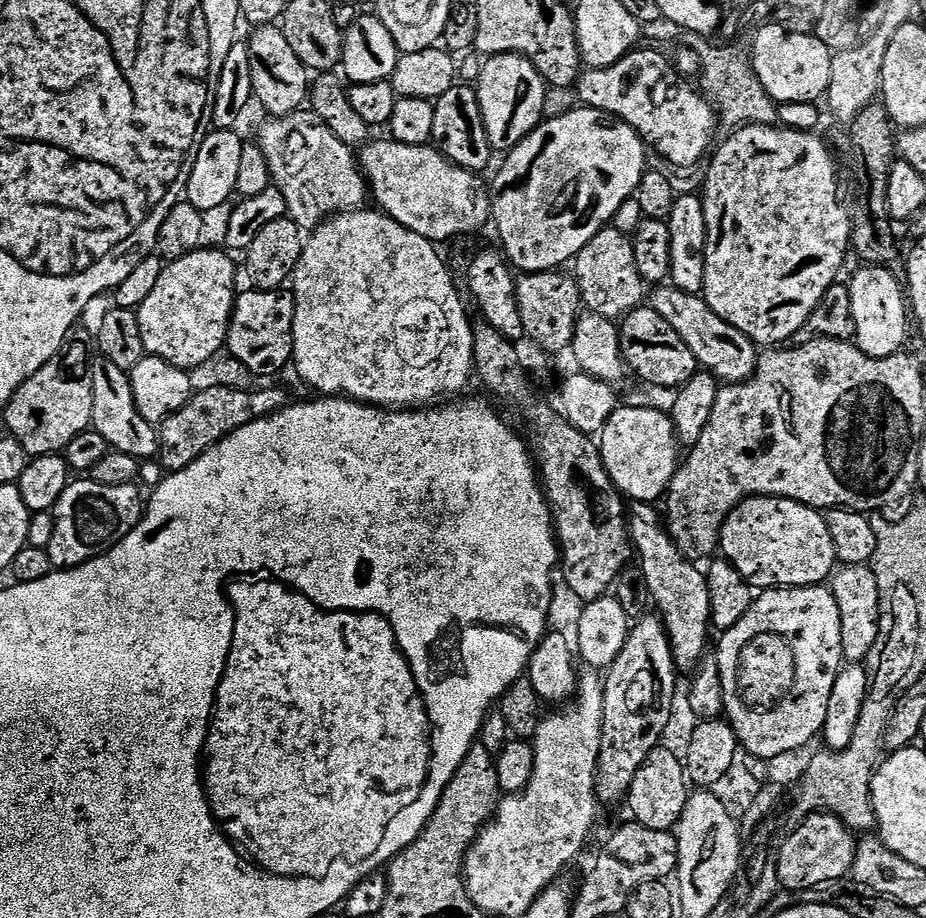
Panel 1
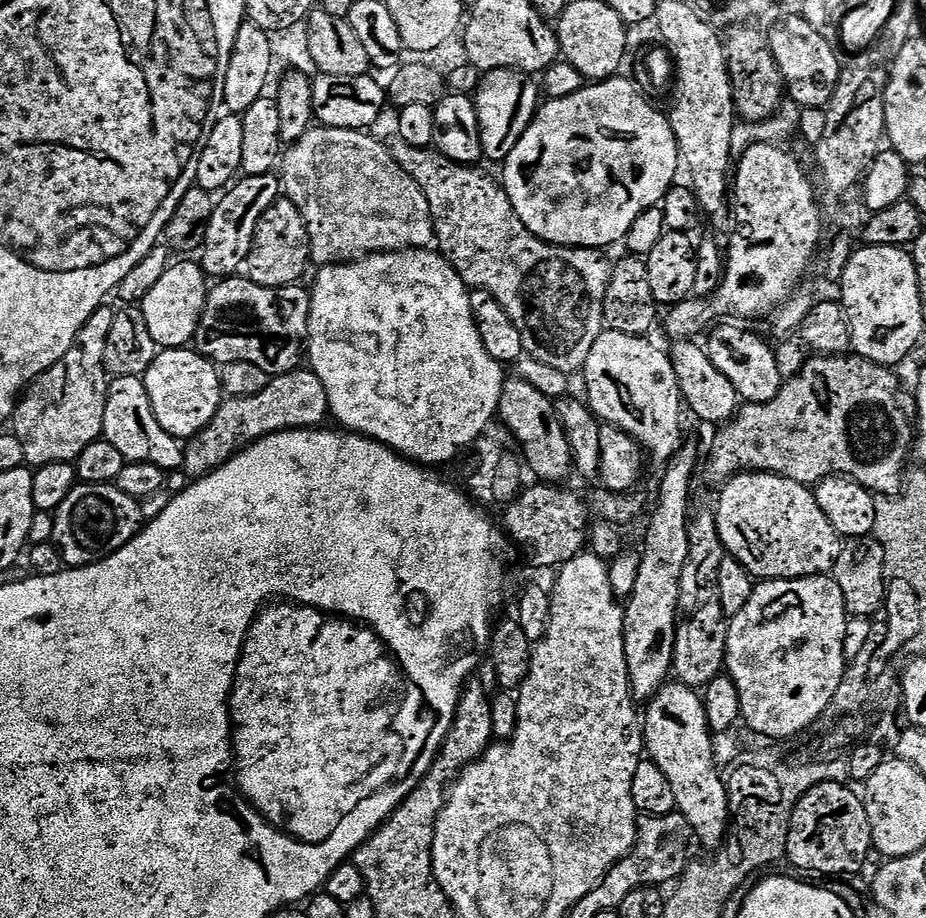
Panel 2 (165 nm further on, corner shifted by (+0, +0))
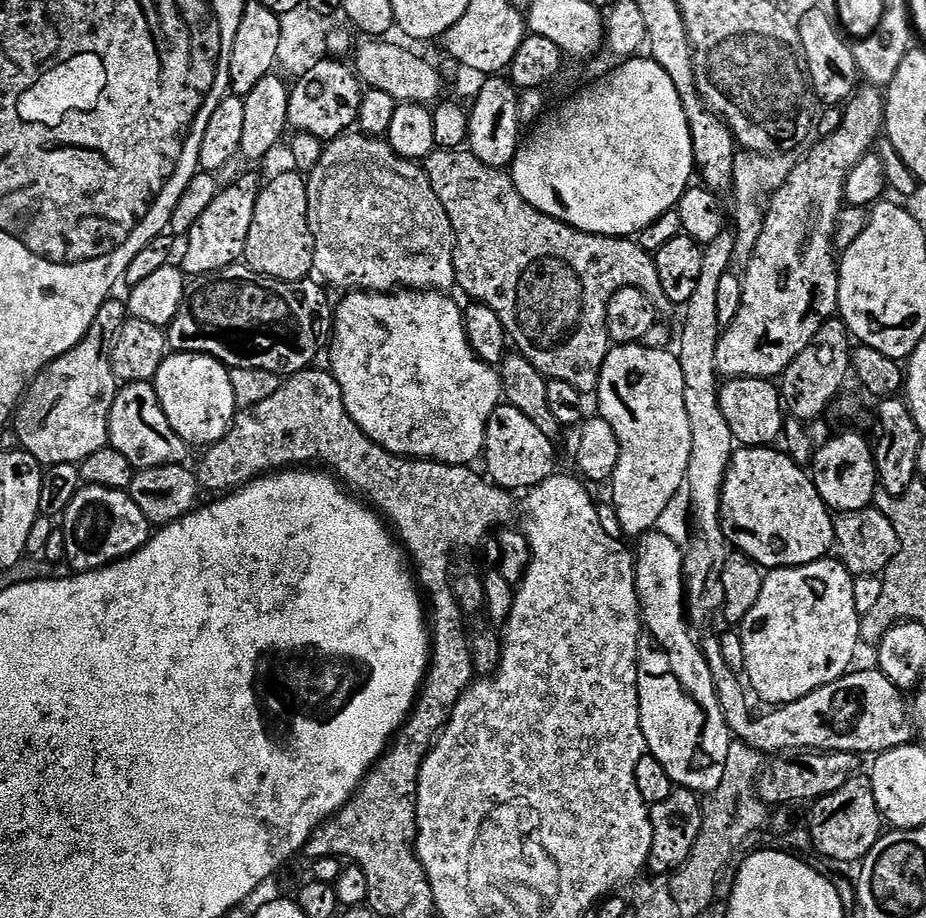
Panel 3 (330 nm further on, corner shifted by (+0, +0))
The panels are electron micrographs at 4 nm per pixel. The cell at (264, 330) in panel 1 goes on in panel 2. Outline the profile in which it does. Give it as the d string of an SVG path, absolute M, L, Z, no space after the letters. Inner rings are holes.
M240 274L221 279L211 285L208 300L204 303L204 313L194 341L195 351L220 366L250 362L250 366L259 366L261 370L266 370L270 378L285 376L287 372L297 371L305 359L311 306L312 297L309 289L304 286L267 288L258 286L253 280Z

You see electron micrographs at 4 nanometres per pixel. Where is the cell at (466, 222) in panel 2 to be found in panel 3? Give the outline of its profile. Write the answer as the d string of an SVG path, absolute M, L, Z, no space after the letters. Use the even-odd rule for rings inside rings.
M436 149L427 157L423 163L423 169L430 179L431 186L434 187L435 194L441 202L443 209L453 223L453 230L456 232L456 256L453 258L454 274L456 275L455 287L464 291L469 301L476 301L485 304L498 314L502 326L507 332L507 339L514 345L515 351L528 359L533 366L548 380L561 380L569 383L583 394L595 393L598 382L600 381L600 371L604 365L604 360L608 357L610 341L608 339L608 327L606 326L606 310L610 298L615 294L617 288L637 288L650 298L650 302L655 304L657 313L664 314L670 308L666 298L666 290L662 290L662 282L658 278L656 261L651 251L647 252L644 248L639 248L632 238L621 238L618 236L595 236L589 232L579 232L577 228L571 228L568 224L562 223L549 216L542 215L534 206L530 206L518 194L514 186L511 175L507 171L486 166L486 162L479 160L471 150L451 150Z

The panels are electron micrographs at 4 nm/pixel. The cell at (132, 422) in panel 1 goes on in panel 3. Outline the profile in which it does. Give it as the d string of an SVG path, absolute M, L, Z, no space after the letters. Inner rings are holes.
M151 383L124 384L114 398L108 419L110 447L118 454L126 454L133 469L157 468L167 464L184 464L184 439L170 426L160 405L160 399Z

